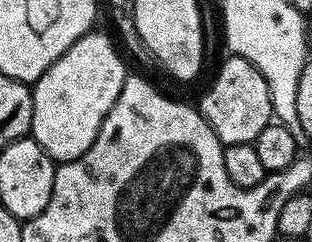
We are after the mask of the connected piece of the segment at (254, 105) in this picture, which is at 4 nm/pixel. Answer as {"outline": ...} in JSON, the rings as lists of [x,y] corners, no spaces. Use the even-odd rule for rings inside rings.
{"outline":[[[235,56],[225,57],[212,87],[201,96],[198,109],[210,128],[225,146],[234,144],[255,143],[258,132],[273,121],[272,105],[270,104],[270,88],[266,88],[266,80],[262,80],[262,72],[254,68],[246,60]]]}

